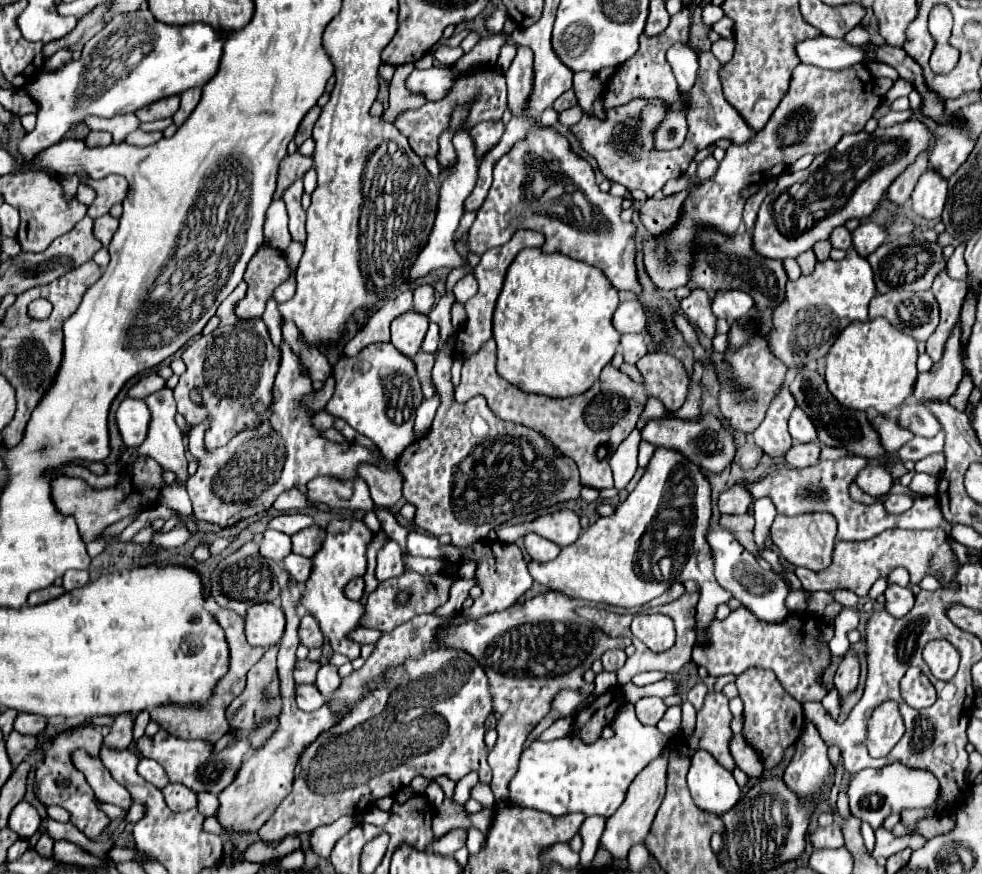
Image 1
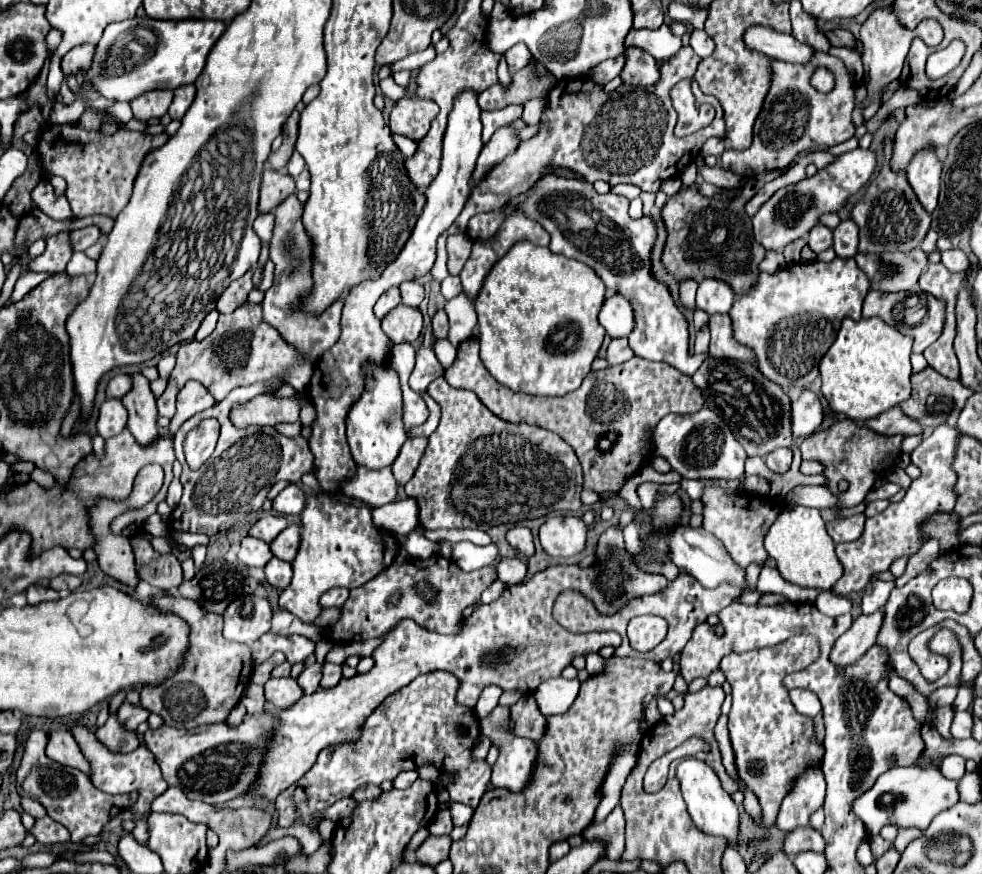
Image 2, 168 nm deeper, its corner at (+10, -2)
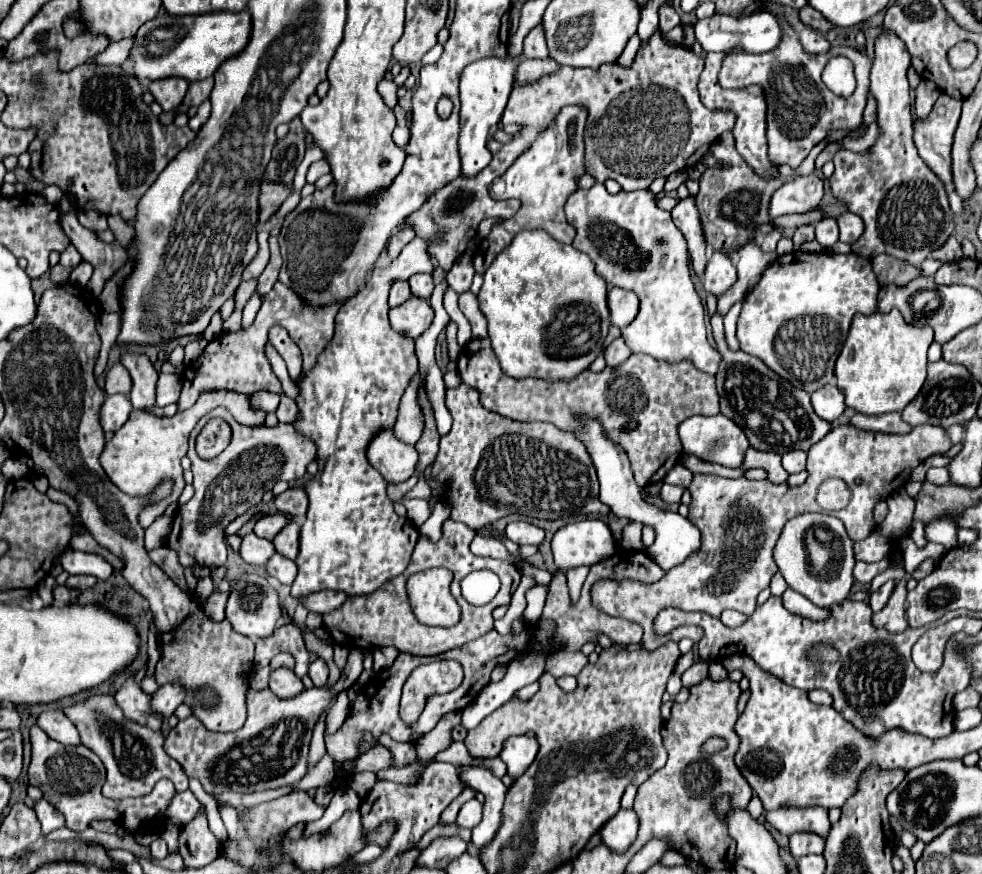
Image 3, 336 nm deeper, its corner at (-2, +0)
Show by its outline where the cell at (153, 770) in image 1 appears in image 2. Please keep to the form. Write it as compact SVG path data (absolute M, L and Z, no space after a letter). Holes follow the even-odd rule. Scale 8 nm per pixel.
M76 726L76 728L72 728L72 734L74 734L76 742L80 744L80 750L84 752L84 756L88 758L88 762L92 766L92 782L94 782L94 786L98 790L102 790L106 794L132 794L132 790L136 790L140 794L140 798L131 806L131 812L134 814L134 830L131 833L140 844L146 846L148 841L148 825L142 816L146 812L150 812L150 802L168 788L168 784L164 782L160 766L156 764L152 752L148 752L144 746L138 746L130 754L104 752L102 758L100 758L100 744L96 742L96 736L94 736L92 730Z

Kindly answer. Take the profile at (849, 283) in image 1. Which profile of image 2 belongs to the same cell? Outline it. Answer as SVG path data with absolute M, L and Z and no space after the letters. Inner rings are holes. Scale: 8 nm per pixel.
M834 258L832 262L812 262L812 264L796 264L796 266L792 264L778 274L762 272L756 286L748 294L738 296L730 310L734 338L756 352L758 368L768 380L780 386L812 384L818 376L818 362L836 340L842 320L844 318L860 320L862 302L868 290L870 290L870 282L866 274L856 266L854 258Z

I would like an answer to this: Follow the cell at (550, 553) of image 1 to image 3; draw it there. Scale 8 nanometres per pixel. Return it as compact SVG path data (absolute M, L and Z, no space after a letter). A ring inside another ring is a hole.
M510 522L504 536L516 544L540 544L544 540L544 530L528 522Z

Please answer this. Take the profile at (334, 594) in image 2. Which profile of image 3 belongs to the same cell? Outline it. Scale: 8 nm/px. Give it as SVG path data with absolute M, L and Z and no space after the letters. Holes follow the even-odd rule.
M320 590L320 592L312 592L308 596L300 596L300 602L304 604L306 610L312 610L316 614L328 614L336 608L340 608L344 604L348 596L344 592L336 592L336 590Z

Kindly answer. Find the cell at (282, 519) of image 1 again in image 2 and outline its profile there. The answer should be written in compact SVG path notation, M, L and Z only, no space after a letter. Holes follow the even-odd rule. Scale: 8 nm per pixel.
M266 514L264 518L260 518L260 520L252 526L250 536L260 538L260 540L264 540L264 542L272 542L286 526L288 526L288 520L286 520L284 516Z

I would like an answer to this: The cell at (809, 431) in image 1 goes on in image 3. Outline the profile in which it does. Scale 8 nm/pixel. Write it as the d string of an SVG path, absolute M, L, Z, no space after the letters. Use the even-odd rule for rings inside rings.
M898 310L888 314L874 312L870 316L856 314L844 348L836 360L838 386L826 384L812 394L816 414L828 422L834 422L846 410L846 406L862 414L902 412L920 392L926 380L926 352L930 344L932 328L908 324Z

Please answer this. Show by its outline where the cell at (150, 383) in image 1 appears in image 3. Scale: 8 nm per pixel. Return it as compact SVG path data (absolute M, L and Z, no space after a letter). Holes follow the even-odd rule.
M114 364L106 374L106 394L128 394L132 388L132 380L128 370L122 364Z

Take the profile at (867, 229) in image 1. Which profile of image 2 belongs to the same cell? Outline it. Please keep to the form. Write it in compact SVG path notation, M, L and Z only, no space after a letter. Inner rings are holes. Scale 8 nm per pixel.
M852 220L840 222L834 230L834 252L840 258L852 258L858 254L858 226Z

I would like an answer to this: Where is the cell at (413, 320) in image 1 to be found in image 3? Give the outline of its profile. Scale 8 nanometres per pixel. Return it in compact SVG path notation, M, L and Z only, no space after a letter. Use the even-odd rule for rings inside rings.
M410 296L404 304L390 308L390 324L396 332L418 338L432 322L434 312L426 300L420 300L418 296Z

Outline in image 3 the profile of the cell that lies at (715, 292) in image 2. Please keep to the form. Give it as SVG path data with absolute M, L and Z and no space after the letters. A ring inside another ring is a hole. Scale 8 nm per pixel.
M720 250L710 252L702 282L706 292L716 296L722 296L726 290L730 290L730 286L736 282L736 266L732 264L726 252Z

